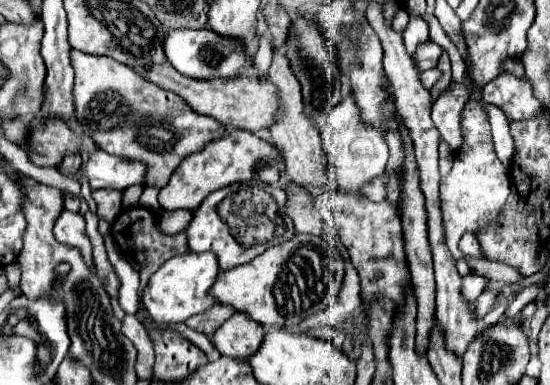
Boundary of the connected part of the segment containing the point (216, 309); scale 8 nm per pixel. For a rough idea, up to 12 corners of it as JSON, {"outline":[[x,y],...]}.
{"outline":[[216,304],[186,324],[212,334],[234,314],[232,306]]}

